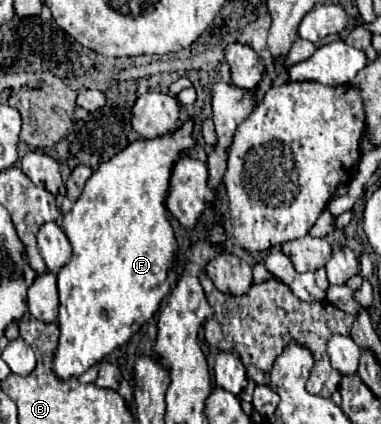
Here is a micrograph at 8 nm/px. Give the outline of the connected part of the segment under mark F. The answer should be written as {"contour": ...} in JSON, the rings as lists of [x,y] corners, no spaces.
{"contour":[[[186,123],[182,125],[176,133],[170,133],[170,135],[164,135],[164,137],[156,137],[156,139],[144,139],[144,141],[134,141],[130,143],[124,151],[120,151],[118,155],[114,155],[110,161],[102,163],[94,175],[86,181],[86,187],[80,195],[80,199],[74,203],[72,211],[64,215],[64,221],[62,221],[62,229],[72,245],[72,259],[58,271],[58,293],[60,293],[60,311],[58,311],[58,329],[60,329],[60,339],[58,339],[58,347],[54,351],[54,359],[52,359],[52,369],[56,373],[56,377],[60,381],[66,381],[70,377],[80,377],[82,373],[86,373],[92,365],[98,365],[106,355],[110,355],[114,349],[122,347],[160,307],[160,301],[171,292],[173,284],[178,278],[178,274],[175,272],[175,265],[173,264],[174,249],[176,249],[176,239],[174,239],[174,233],[172,233],[172,227],[166,219],[166,193],[168,193],[168,183],[170,183],[170,171],[172,171],[172,161],[178,159],[178,153],[184,151],[184,149],[190,149],[194,147],[194,139],[192,139],[192,123]]]}

